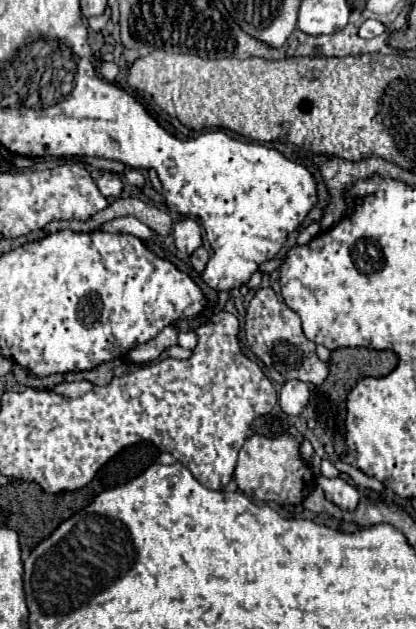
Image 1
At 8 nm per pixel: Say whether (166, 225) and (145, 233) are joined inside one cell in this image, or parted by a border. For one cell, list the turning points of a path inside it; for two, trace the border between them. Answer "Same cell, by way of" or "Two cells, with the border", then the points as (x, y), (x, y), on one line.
Two cells, with the border (97, 229), (104, 223), (116, 219), (116, 217), (131, 215), (137, 217), (144, 225), (147, 225), (155, 232), (156, 237)

